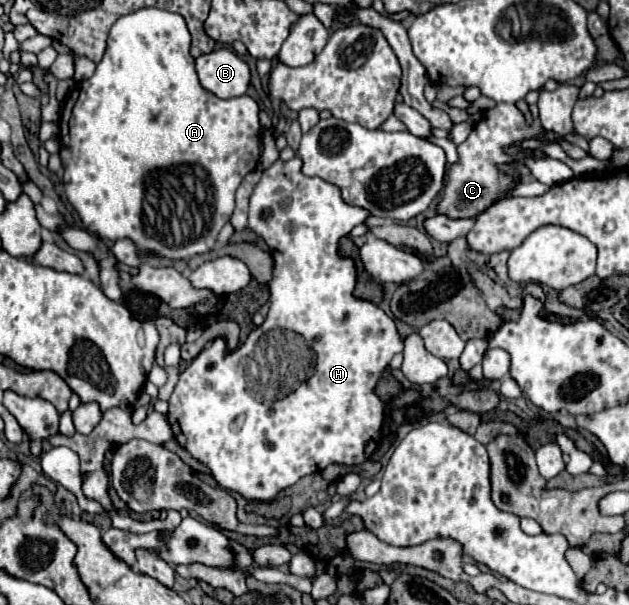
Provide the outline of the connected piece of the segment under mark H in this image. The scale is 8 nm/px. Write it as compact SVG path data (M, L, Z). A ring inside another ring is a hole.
M298 156L288 162L276 160L264 170L250 196L248 226L266 240L274 258L274 280L270 282L270 312L266 322L260 328L254 328L246 342L234 352L228 352L222 338L210 342L182 372L180 382L168 400L168 420L176 440L212 470L214 480L224 490L238 492L242 498L258 502L274 500L284 488L312 472L322 472L330 464L358 466L374 454L384 420L384 404L374 388L392 356L404 348L394 320L376 304L354 298L354 260L338 256L338 240L356 224L362 224L368 212L344 204L338 188L332 184L302 176L300 166L302 162ZM284 382L294 382L294 392L284 396Z

